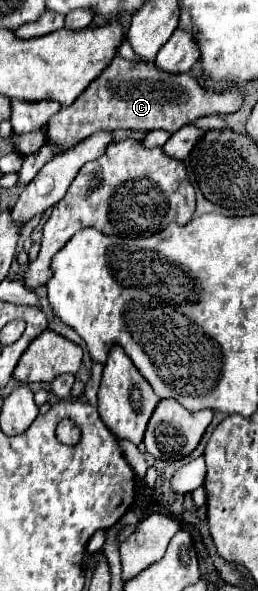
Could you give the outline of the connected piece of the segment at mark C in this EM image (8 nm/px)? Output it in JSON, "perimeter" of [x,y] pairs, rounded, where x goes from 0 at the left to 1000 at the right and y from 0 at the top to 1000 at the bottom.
{"perimeter":[[[442,98],[434,108],[388,125],[271,179],[240,179],[217,196],[186,206],[186,237],[248,250],[279,250],[318,234],[380,220],[643,220],[682,223],[705,213],[806,193],[891,193],[938,176],[938,152],[891,149],[876,156],[798,156],[767,146],[760,132],[721,125],[651,125],[612,118],[597,108],[504,105]]]}

